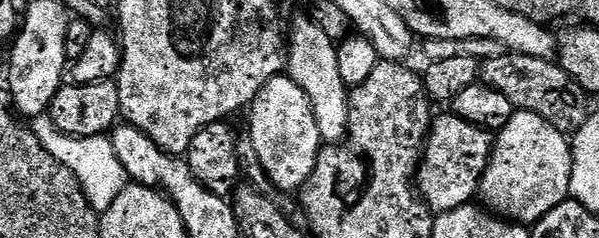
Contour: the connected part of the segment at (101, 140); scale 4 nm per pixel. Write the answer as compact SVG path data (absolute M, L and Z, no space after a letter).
M39 117L33 120L32 130L37 135L38 140L78 179L78 183L84 189L86 200L90 203L90 208L99 213L106 211L120 197L120 193L128 185L128 176L121 164L120 157L117 156L113 141L106 135L93 135L92 137L76 137L66 135L63 131L58 131L53 123L45 118Z

